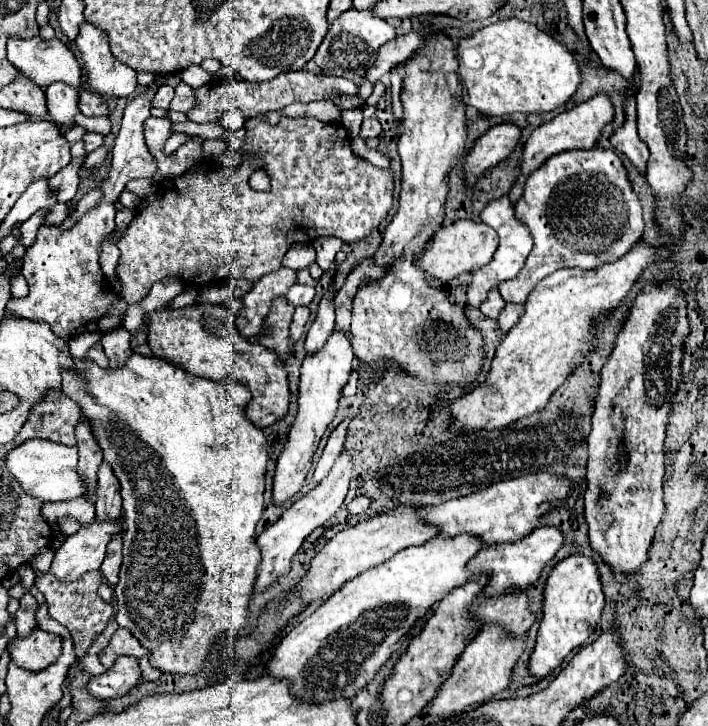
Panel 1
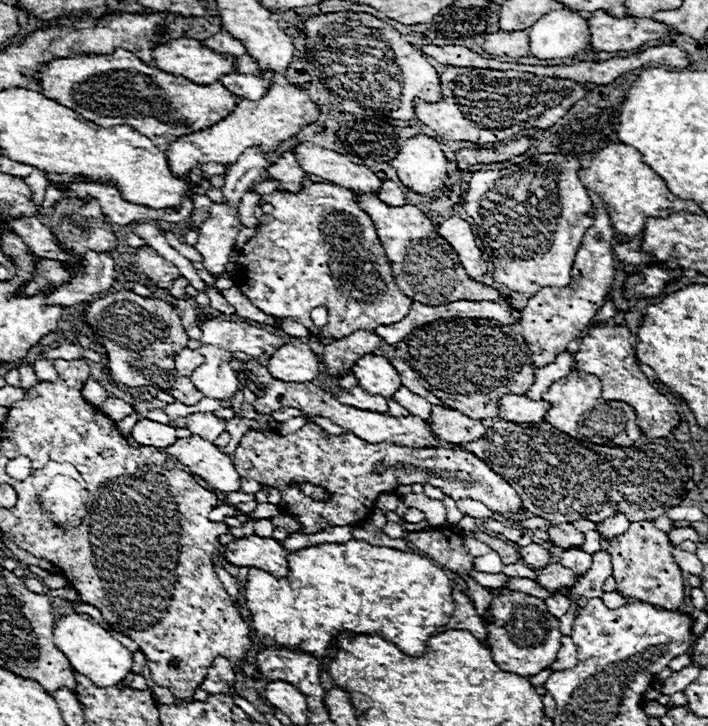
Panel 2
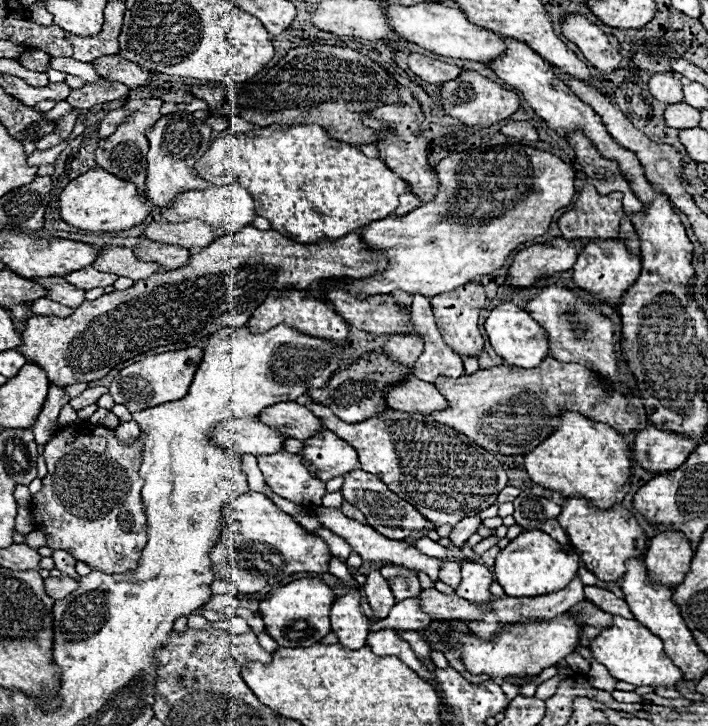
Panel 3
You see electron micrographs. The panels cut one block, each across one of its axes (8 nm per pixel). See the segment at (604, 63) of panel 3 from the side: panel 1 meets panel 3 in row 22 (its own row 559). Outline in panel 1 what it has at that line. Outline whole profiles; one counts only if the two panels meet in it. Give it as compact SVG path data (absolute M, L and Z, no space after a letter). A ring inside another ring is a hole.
M572 554L560 560L544 588L544 616L540 620L540 630L536 638L536 648L530 656L530 672L540 680L554 672L564 658L582 646L594 632L594 622L600 622L604 608L604 592L600 584L600 572L596 562L584 554Z

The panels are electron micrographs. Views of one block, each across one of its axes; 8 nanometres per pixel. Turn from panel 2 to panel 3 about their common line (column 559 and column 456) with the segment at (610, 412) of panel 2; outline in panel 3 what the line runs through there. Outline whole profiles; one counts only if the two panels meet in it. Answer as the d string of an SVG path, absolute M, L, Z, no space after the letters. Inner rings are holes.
M544 358L536 368L492 366L478 370L472 376L438 378L436 388L448 400L448 408L434 412L434 420L452 426L466 434L488 452L498 454L528 454L558 426L560 410L580 412L590 420L606 422L616 432L628 434L646 428L646 412L642 398L634 394L620 394L604 386L596 374L582 364L556 362Z

